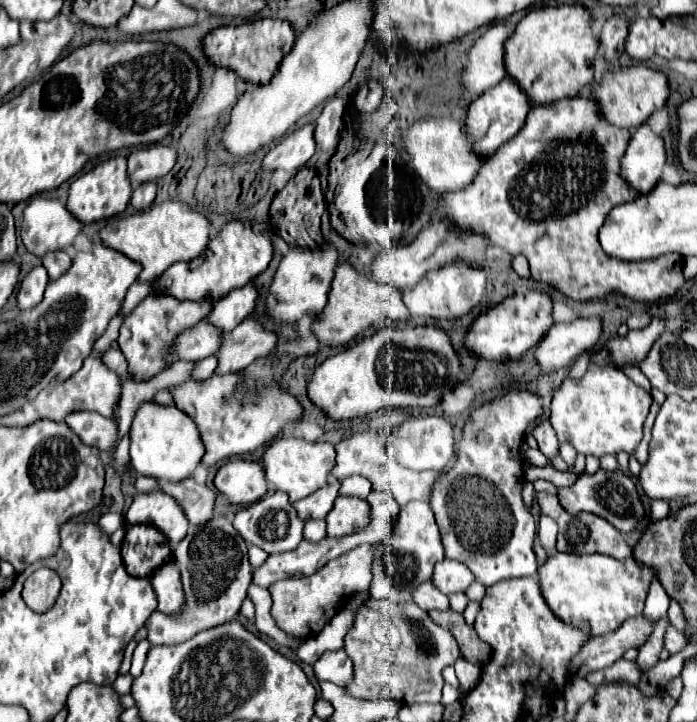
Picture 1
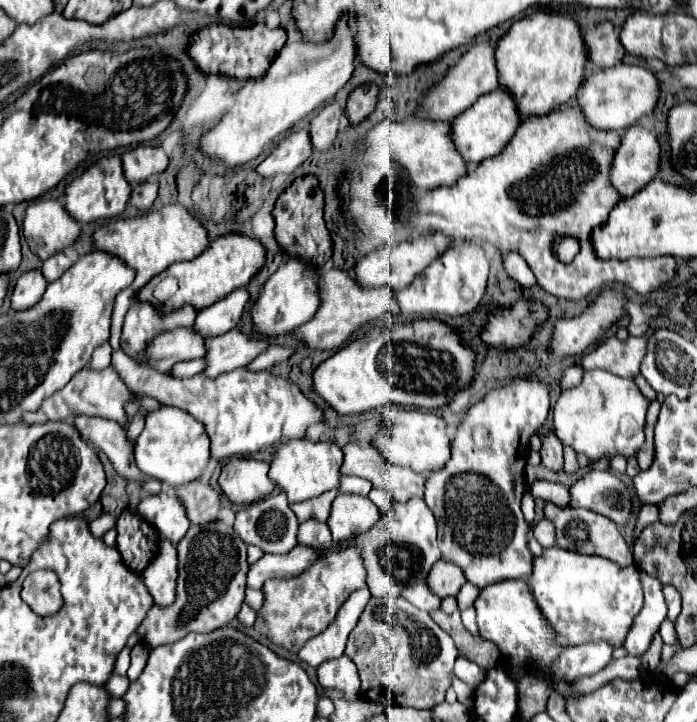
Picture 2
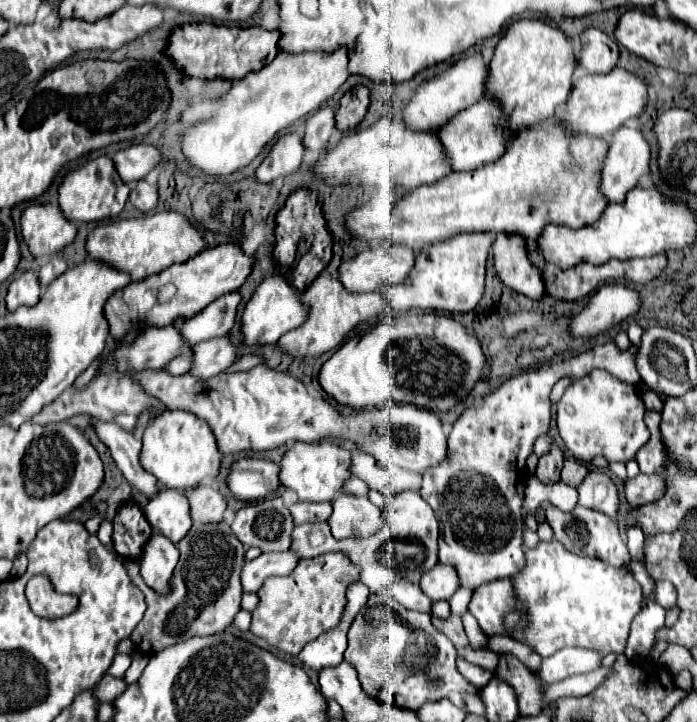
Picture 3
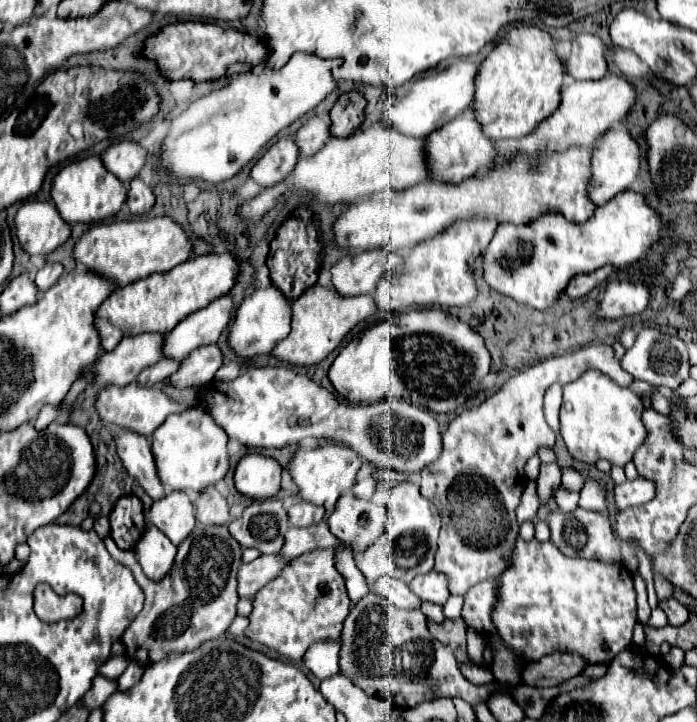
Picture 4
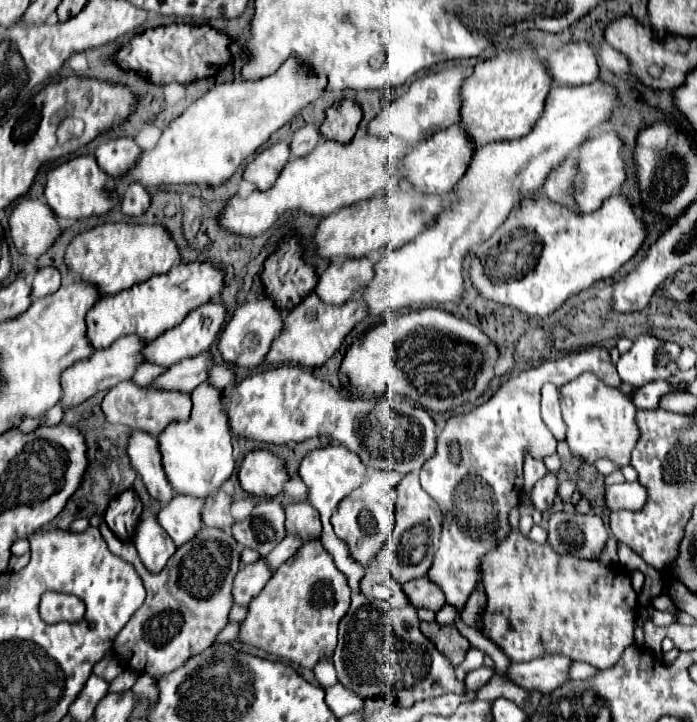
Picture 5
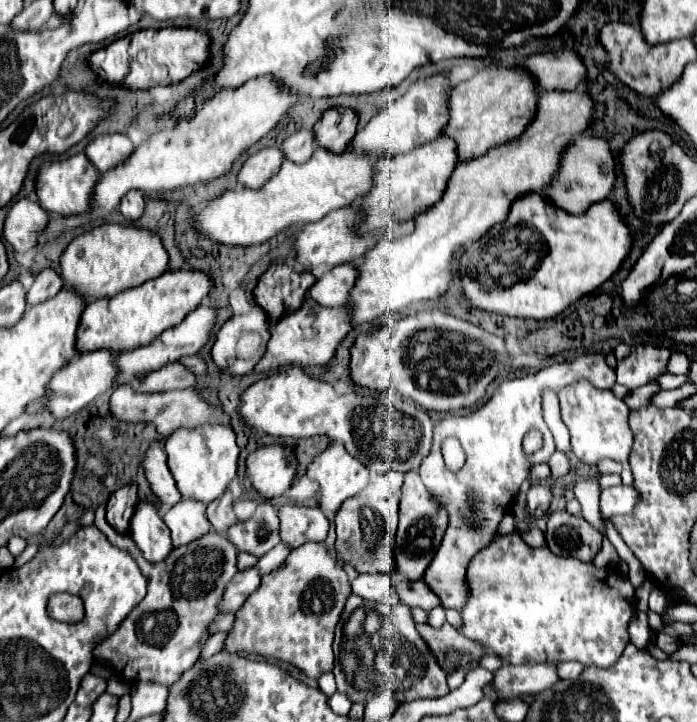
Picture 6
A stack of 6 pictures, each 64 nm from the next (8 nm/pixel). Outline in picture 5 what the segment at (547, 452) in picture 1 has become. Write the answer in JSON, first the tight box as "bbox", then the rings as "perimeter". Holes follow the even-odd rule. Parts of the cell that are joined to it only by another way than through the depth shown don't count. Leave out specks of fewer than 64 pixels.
{"bbox":[530,474,558,512],"perimeter":[[[548,474],[542,480],[538,480],[534,484],[534,488],[530,490],[530,498],[532,498],[534,508],[540,510],[540,512],[550,510],[552,504],[554,504],[554,498],[556,498],[556,490],[558,490],[556,474]]]}

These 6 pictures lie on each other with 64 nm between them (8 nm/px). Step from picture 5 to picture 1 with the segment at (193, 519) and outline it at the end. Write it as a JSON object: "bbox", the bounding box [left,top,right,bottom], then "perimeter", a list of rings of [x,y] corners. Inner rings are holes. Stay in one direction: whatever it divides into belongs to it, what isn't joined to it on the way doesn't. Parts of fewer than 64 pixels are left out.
{"bbox":[126,492,188,548],"perimeter":[[[150,492],[150,494],[136,494],[130,510],[126,512],[126,520],[130,524],[152,524],[164,536],[168,536],[168,542],[172,548],[186,536],[188,530],[188,518],[184,516],[184,510],[172,496],[164,492]]]}

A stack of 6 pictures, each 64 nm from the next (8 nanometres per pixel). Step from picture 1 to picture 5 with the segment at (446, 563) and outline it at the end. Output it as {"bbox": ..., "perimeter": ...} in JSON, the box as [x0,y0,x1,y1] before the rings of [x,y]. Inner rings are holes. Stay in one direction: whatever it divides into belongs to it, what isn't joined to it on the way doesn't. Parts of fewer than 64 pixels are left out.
{"bbox":[402,576,446,612],"perimeter":[[[426,576],[402,584],[402,590],[404,590],[404,594],[408,596],[410,604],[416,606],[416,608],[424,606],[424,608],[428,608],[428,610],[438,612],[438,610],[446,604],[446,602],[444,602],[444,592],[442,592],[436,584],[432,584]]]}

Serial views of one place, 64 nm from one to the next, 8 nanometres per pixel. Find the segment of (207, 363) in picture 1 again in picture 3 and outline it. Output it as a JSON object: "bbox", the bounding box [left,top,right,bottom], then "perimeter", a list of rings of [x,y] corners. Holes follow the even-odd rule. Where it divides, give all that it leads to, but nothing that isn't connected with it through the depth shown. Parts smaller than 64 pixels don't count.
{"bbox":[164,356,192,376],"perimeter":[[[178,356],[174,360],[168,362],[168,366],[164,368],[166,372],[170,372],[172,376],[180,376],[180,374],[186,374],[190,370],[192,362],[190,362],[190,356]]]}

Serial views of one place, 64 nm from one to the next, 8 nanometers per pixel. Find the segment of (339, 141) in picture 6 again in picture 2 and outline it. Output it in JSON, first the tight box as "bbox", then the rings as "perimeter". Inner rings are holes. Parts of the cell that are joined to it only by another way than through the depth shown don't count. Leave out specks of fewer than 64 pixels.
{"bbox":[346,88,378,126],"perimeter":[[[360,88],[356,90],[356,92],[352,92],[350,94],[350,98],[348,98],[348,102],[350,104],[346,104],[346,118],[348,118],[348,122],[354,126],[354,124],[358,124],[358,122],[362,122],[360,118],[356,118],[356,116],[368,116],[372,110],[374,110],[374,106],[376,106],[376,92],[378,92],[378,88],[372,88],[372,90],[364,90],[362,88],[362,96],[360,96]]]}

